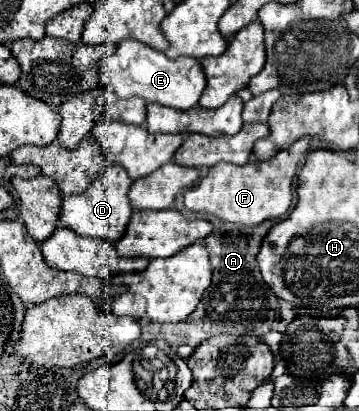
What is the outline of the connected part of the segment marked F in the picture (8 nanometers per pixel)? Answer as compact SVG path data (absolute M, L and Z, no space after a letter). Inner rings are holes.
M300 138L290 148L276 154L266 162L248 162L244 166L236 164L216 164L208 174L190 190L184 192L184 206L194 212L206 212L222 218L224 222L256 226L264 220L276 220L286 216L292 202L292 178L306 152L310 150L310 140Z

